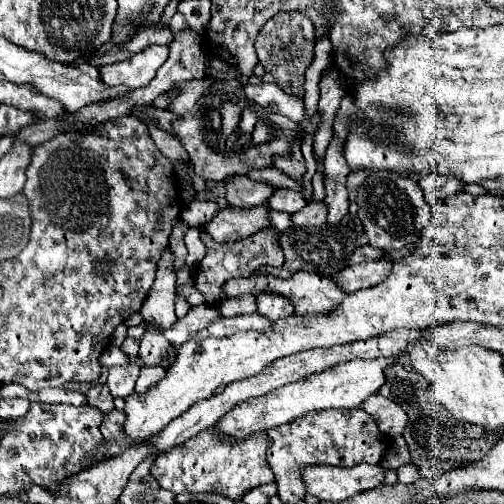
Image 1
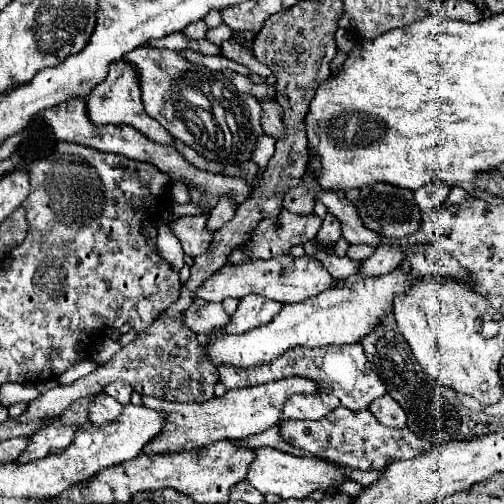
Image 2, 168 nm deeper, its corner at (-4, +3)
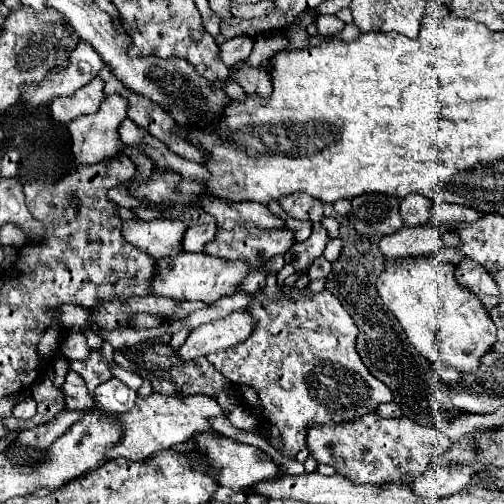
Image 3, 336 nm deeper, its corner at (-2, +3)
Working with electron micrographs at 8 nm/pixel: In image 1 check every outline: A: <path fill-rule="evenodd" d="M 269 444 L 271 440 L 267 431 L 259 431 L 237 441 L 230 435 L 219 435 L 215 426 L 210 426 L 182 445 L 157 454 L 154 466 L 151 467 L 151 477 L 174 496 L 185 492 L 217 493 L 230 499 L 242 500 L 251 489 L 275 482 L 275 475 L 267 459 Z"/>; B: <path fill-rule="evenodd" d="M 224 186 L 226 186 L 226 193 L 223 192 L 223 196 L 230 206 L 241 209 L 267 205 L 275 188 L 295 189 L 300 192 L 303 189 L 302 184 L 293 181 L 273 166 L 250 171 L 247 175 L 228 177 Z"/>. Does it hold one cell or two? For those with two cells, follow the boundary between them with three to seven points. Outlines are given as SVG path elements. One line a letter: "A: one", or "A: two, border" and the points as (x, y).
A: one
B: two, border (246, 176), (268, 182), (275, 187)

